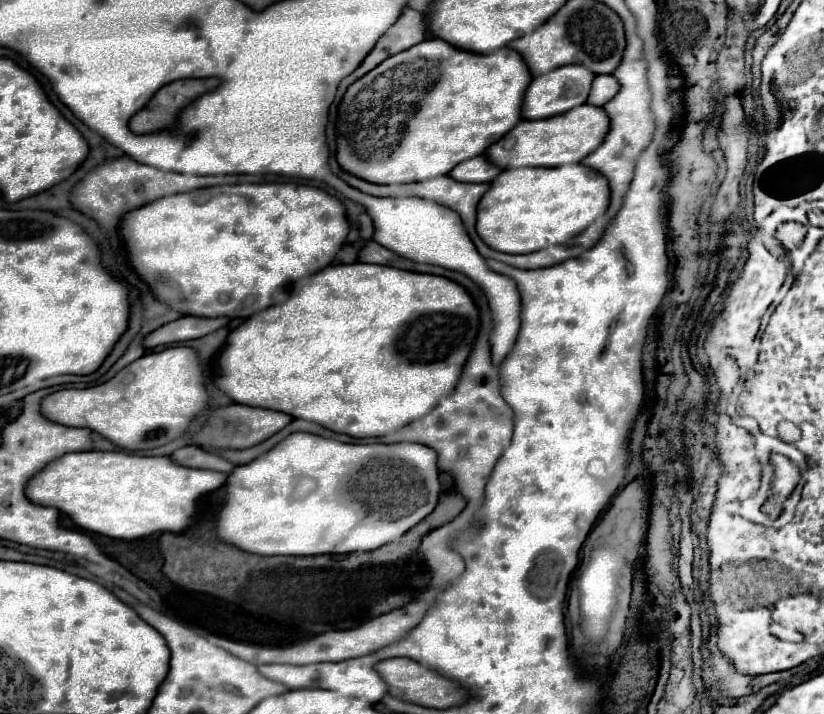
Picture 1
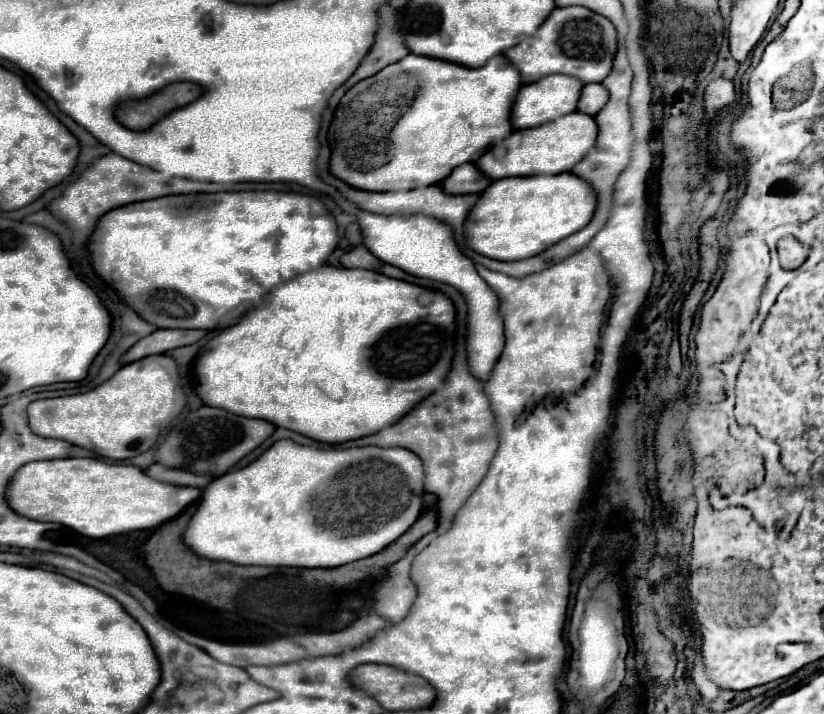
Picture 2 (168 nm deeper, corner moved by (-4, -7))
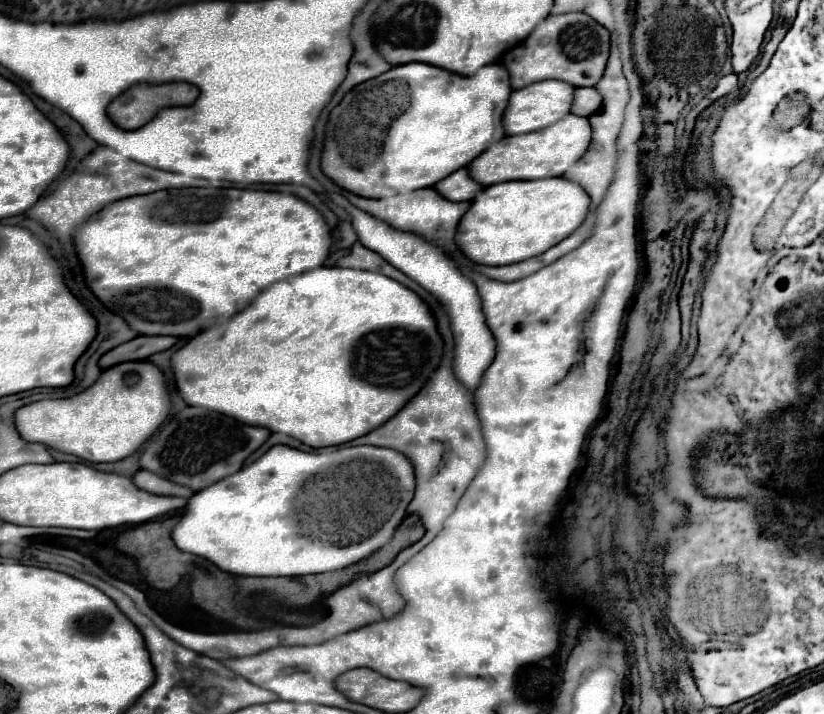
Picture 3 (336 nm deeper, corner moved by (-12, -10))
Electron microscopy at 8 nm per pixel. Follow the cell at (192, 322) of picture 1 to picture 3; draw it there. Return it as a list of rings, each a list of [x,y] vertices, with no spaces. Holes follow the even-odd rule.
[[[139,335],[139,337],[131,339],[131,341],[125,341],[125,343],[113,347],[105,355],[101,355],[99,367],[109,369],[109,367],[113,367],[117,363],[147,359],[153,353],[159,353],[159,351],[165,351],[165,349],[173,347],[175,341],[177,341],[175,337],[145,337],[145,335]]]

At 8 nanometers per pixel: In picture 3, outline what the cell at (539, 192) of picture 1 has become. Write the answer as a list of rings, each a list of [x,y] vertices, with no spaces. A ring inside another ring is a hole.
[[[563,177],[537,181],[507,181],[489,185],[477,195],[469,213],[461,217],[455,233],[457,247],[467,259],[479,265],[511,265],[537,257],[569,237],[589,209],[589,195],[573,181]]]

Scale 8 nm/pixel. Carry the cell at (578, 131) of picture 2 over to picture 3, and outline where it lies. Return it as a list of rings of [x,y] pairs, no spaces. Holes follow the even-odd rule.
[[[573,113],[565,115],[561,121],[517,137],[503,137],[497,145],[491,145],[481,157],[475,157],[467,169],[473,173],[473,179],[487,187],[503,181],[515,179],[543,179],[543,177],[561,177],[569,167],[577,163],[577,159],[587,151],[591,143],[591,127],[585,117],[577,117]]]

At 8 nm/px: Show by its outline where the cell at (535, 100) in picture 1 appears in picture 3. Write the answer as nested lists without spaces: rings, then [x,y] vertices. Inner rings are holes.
[[[537,81],[533,85],[527,85],[525,89],[515,89],[509,97],[509,105],[505,107],[505,135],[521,135],[521,133],[531,133],[543,127],[553,125],[561,117],[565,117],[571,109],[573,103],[573,91],[575,87],[565,83],[565,81]]]

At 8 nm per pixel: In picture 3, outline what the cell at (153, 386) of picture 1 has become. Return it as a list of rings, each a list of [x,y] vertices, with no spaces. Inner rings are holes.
[[[127,361],[121,365],[113,365],[113,369],[105,369],[91,387],[73,397],[35,401],[17,409],[15,425],[19,433],[25,437],[25,441],[43,443],[51,449],[81,457],[89,463],[109,463],[135,453],[165,421],[165,417],[169,415],[169,407],[171,401],[161,369],[149,361]]]

